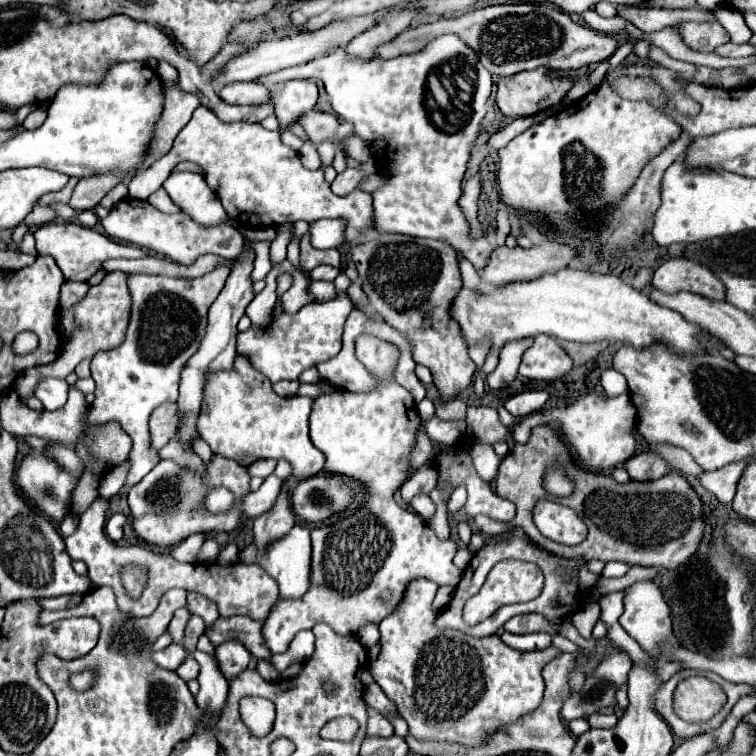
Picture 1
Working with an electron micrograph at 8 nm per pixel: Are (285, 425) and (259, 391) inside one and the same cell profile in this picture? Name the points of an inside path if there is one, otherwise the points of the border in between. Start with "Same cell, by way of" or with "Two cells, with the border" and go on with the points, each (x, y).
Same cell, by way of (276, 406)

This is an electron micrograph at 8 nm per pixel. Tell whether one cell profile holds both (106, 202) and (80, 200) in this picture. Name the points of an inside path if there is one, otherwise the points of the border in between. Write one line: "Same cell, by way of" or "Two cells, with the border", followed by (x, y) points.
Two cells, with the border (98, 204), (99, 200), (113, 186), (128, 184)

